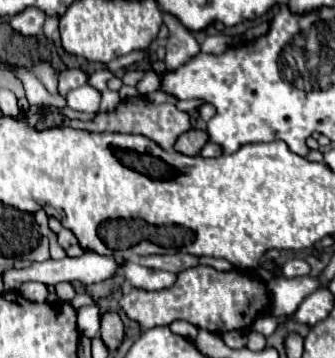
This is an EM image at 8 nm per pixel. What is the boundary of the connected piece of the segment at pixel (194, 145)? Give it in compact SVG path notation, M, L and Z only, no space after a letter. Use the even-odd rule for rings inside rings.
M191 129L187 133L183 133L177 143L175 143L175 151L183 153L183 155L199 155L199 151L203 149L203 145L209 141L207 131L201 129Z

